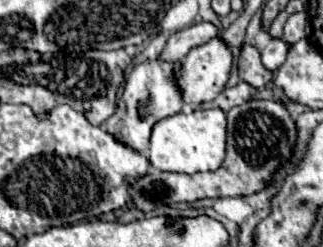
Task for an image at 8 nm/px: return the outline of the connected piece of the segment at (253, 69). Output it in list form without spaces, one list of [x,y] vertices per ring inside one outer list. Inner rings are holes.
[[[251,44],[241,46],[237,68],[239,68],[239,78],[255,88],[265,88],[273,78],[273,74],[263,68],[261,54]]]

